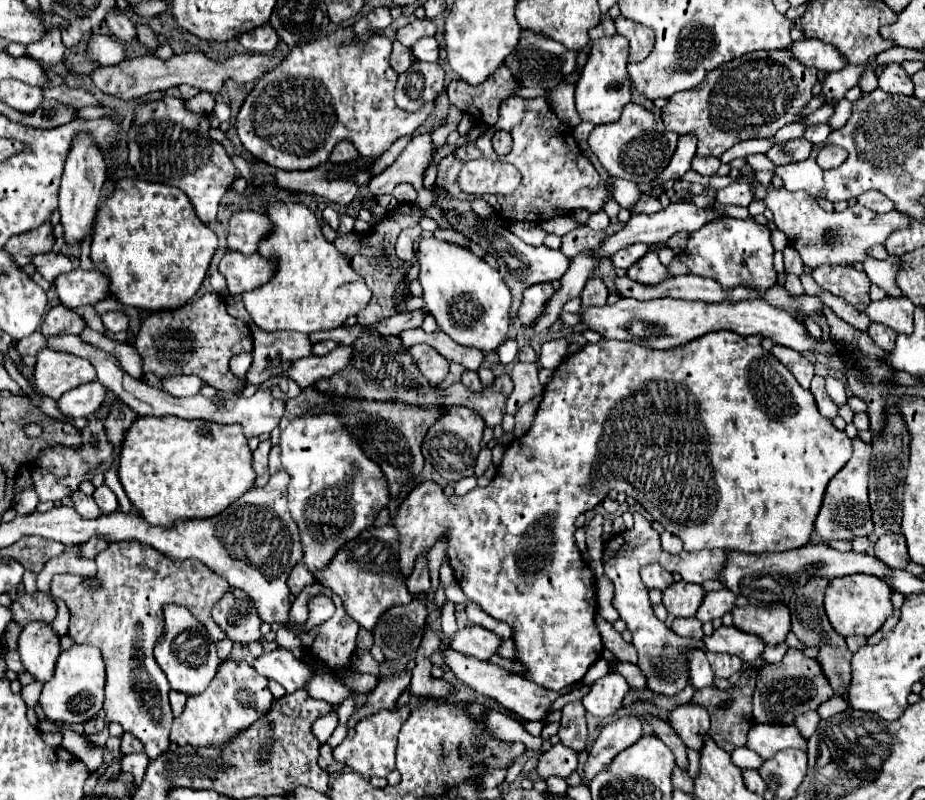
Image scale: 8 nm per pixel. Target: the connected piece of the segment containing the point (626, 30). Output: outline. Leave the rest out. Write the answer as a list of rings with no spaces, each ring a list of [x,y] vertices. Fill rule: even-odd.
[[[619,16],[615,20],[615,28],[617,28],[617,34],[621,34],[629,40],[629,58],[627,58],[629,64],[641,62],[643,58],[649,56],[649,52],[653,50],[655,38],[653,38],[653,32],[647,26]]]

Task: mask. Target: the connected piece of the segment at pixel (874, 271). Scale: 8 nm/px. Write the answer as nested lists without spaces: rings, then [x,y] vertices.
[[[867,258],[863,262],[863,266],[865,266],[865,272],[867,272],[871,284],[877,284],[890,296],[901,296],[903,294],[895,284],[895,274],[897,274],[897,270],[901,266],[899,258],[887,258],[887,260]]]

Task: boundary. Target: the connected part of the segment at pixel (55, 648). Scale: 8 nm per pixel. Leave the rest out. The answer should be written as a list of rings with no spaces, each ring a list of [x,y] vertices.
[[[31,622],[21,630],[17,650],[25,670],[45,684],[53,676],[55,662],[61,654],[59,634],[47,622]]]

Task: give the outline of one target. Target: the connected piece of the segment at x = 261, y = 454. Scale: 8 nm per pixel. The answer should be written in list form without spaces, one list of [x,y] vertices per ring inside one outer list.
[[[261,442],[259,448],[253,452],[253,470],[257,474],[255,486],[263,488],[269,482],[269,468],[267,468],[267,454],[269,454],[271,442]]]

